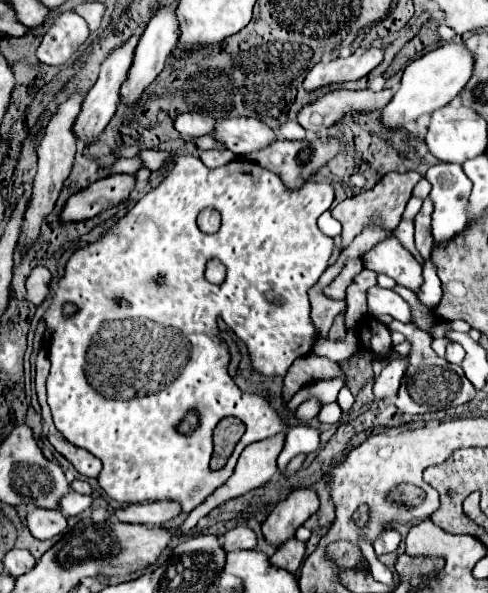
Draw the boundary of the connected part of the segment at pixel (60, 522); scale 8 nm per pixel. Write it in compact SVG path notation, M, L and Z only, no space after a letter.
M27 507L27 527L35 539L51 539L65 531L67 519L59 509Z

